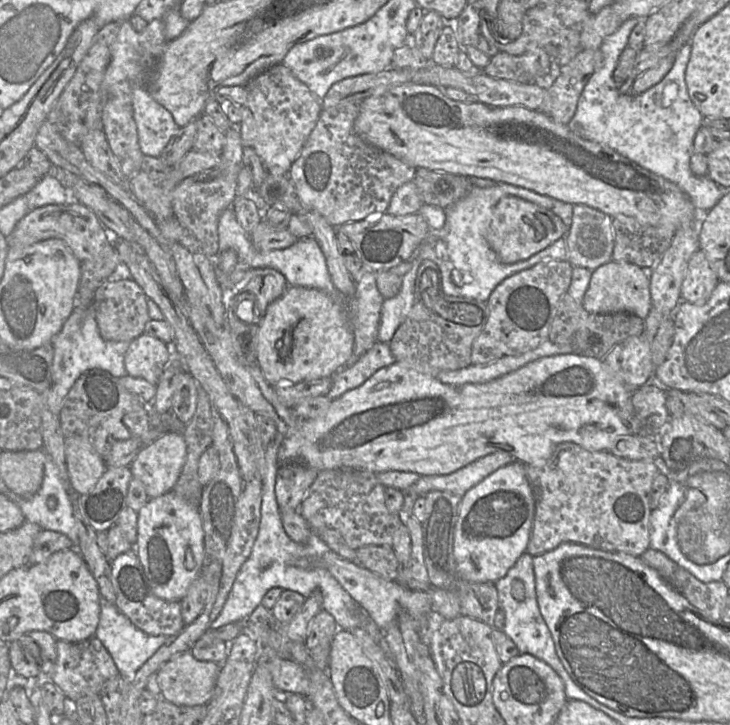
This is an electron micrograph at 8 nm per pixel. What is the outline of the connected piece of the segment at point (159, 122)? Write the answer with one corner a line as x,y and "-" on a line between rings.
135,84
132,91
132,111
142,154
159,157
180,127
143,84

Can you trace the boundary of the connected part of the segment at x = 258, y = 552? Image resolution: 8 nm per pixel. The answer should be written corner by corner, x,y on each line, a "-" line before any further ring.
256,416
256,429
261,444
266,448
265,477
262,494
261,520
259,532
252,551
242,564
233,583
228,598
210,629
216,629
230,623
242,623
259,605
264,595
271,588
283,588
310,597
315,590
320,590
323,596
322,610
330,613
340,629
352,631
359,627
355,616
355,601
328,570
321,567
301,567
300,560
312,559
330,551
327,544
313,531
304,543
294,542
286,534
280,508
275,495
275,484
281,462
278,459
279,442
283,434
276,422
269,416

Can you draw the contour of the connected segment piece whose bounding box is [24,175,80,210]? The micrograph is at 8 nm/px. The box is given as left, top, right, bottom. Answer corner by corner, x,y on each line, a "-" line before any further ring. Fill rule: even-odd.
52,175
41,177
24,197
28,210
34,210
49,204
80,203
72,190

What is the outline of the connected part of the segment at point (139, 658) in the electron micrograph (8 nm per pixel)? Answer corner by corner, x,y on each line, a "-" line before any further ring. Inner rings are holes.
101,598
100,619
94,637
98,638
115,662
120,678
131,681
137,671
167,642
168,636
149,635
136,627
114,603

